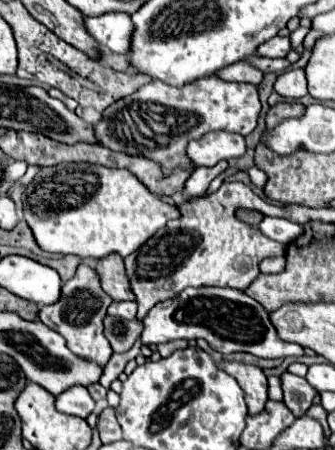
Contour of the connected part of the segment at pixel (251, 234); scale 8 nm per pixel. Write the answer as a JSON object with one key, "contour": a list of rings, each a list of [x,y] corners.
{"contour":[[[240,181],[222,183],[222,187],[208,195],[178,205],[178,225],[170,221],[160,235],[154,233],[136,253],[124,259],[126,275],[138,301],[138,319],[166,299],[176,297],[186,287],[232,287],[246,289],[258,277],[258,263],[266,257],[284,255],[286,245],[268,239],[258,227],[250,227],[236,217],[238,209],[256,209],[262,215],[286,217],[284,207],[274,207],[256,197],[252,189]]]}

